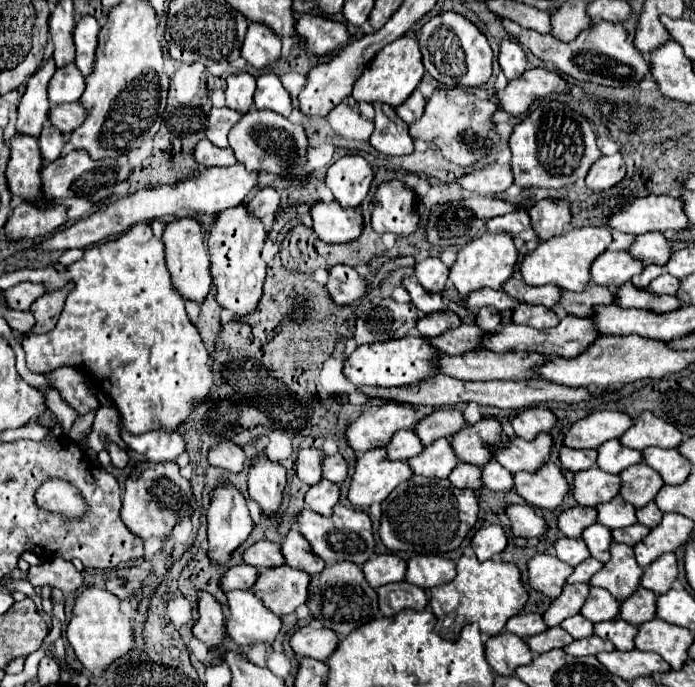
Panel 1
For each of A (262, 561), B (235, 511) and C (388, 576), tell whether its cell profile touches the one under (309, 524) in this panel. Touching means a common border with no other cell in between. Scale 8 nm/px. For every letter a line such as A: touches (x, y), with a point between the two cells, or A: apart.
A: apart
B: apart
C: touches (368, 560)

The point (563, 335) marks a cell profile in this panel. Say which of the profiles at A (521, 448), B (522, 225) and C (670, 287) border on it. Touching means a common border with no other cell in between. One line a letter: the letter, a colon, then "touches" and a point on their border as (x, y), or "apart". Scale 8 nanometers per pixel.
A: apart
B: apart
C: apart

